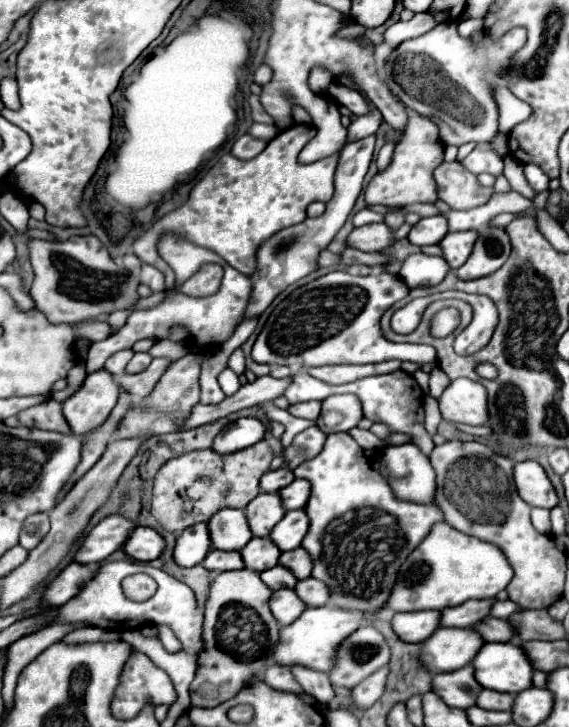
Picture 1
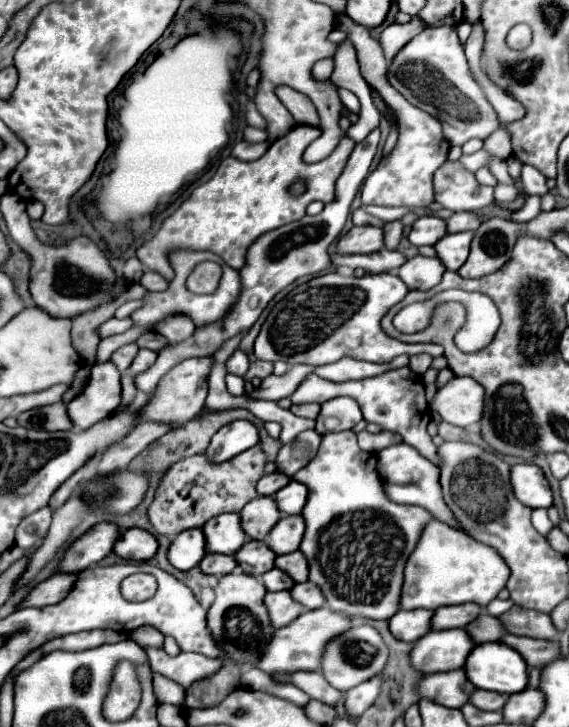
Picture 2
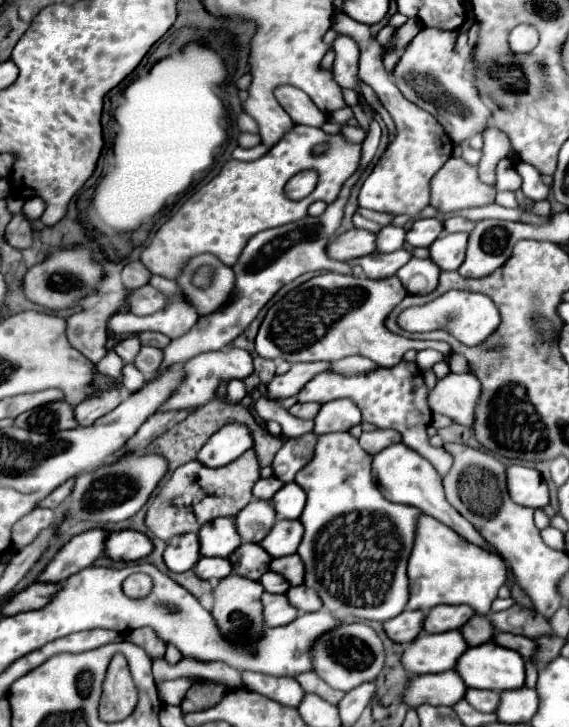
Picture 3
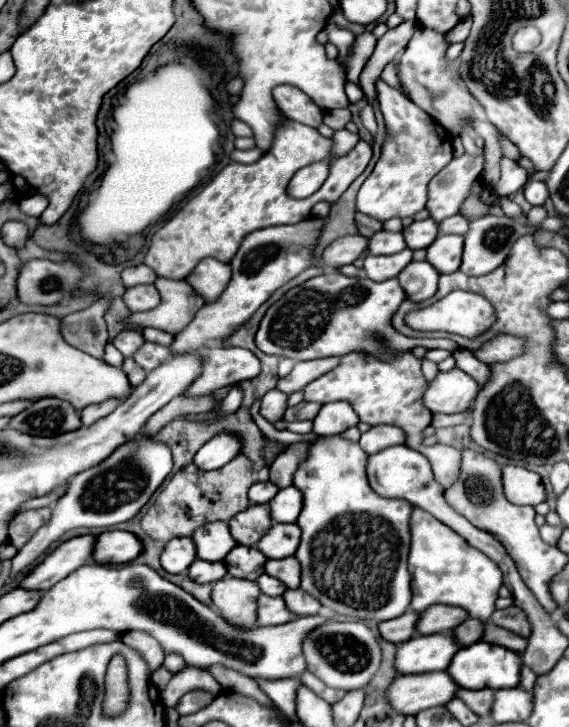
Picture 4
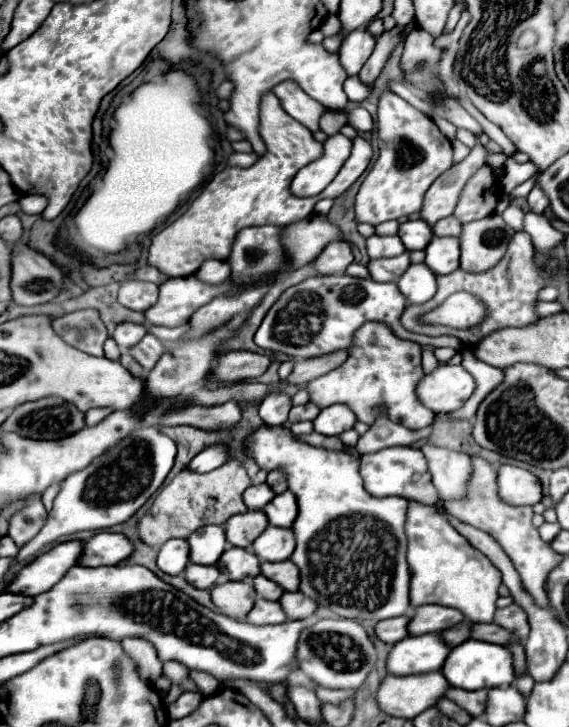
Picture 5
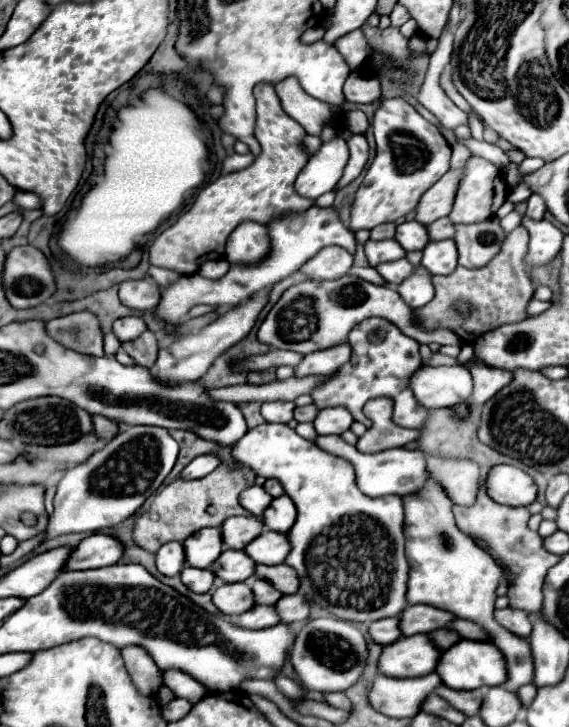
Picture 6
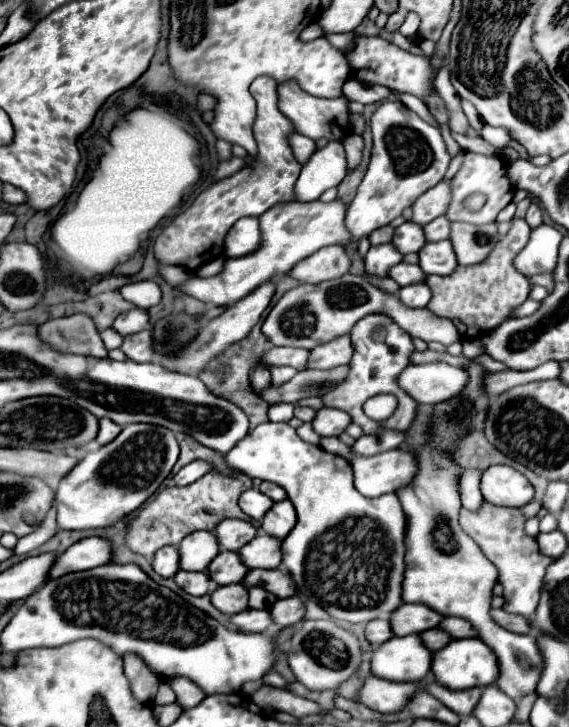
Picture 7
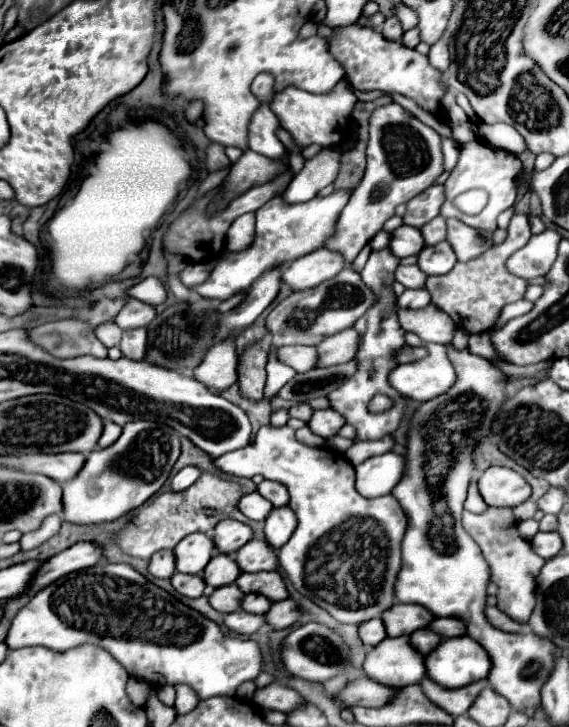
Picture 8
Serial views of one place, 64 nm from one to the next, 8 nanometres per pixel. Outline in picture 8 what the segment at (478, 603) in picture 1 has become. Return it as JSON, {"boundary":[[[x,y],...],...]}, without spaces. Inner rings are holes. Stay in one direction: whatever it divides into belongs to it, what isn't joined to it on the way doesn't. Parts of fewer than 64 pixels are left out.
{"boundary":[[[394,604],[382,614],[382,622],[386,626],[388,636],[408,636],[418,628],[426,628],[434,616],[426,612],[424,606],[418,604]]]}

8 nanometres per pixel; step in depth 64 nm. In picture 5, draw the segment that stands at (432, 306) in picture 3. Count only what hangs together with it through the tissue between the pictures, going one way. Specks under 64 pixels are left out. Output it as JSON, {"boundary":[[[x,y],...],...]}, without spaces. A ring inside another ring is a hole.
{"boundary":[[[456,292],[454,296],[446,298],[436,310],[424,316],[428,324],[448,324],[454,328],[470,328],[482,322],[486,316],[486,306],[466,292]]]}

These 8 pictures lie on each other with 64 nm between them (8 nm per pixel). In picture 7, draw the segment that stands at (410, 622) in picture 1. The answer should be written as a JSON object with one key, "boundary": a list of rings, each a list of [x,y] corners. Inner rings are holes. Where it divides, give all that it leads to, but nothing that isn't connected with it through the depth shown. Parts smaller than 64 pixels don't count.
{"boundary":[[[370,620],[370,622],[366,624],[364,634],[366,634],[366,640],[368,640],[372,646],[378,646],[378,644],[382,644],[384,640],[390,640],[390,638],[394,636],[392,630],[390,630],[390,622],[388,622],[388,620]]]}

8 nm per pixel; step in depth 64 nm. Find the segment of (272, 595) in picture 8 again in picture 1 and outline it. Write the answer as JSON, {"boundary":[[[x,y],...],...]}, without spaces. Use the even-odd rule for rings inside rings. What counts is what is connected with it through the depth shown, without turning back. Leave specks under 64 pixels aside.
{"boundary":[[[304,548],[282,552],[278,564],[292,570],[298,580],[306,580],[310,576],[310,572],[312,572],[312,560],[310,560],[310,556],[308,556],[308,552]]]}

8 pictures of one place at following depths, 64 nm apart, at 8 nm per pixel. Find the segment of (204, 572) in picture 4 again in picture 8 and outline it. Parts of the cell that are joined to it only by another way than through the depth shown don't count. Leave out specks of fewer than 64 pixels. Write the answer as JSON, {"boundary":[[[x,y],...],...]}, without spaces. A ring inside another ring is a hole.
{"boundary":[[[174,574],[170,582],[178,594],[188,598],[198,598],[206,586],[200,576],[190,576],[190,574]]]}

